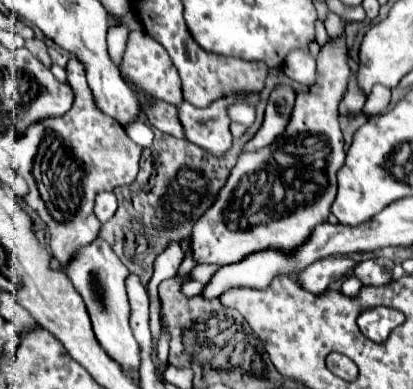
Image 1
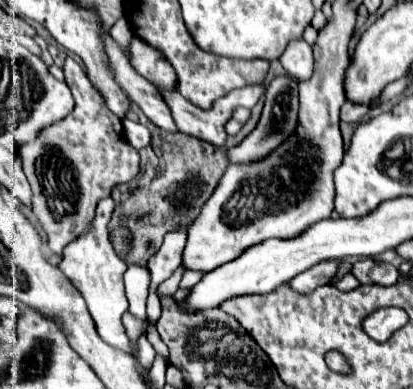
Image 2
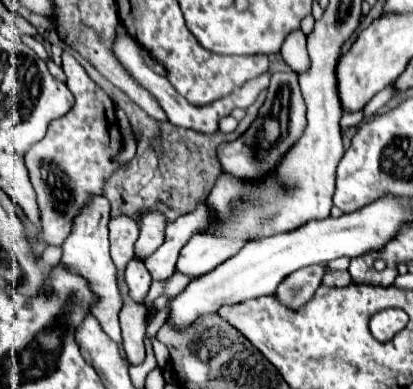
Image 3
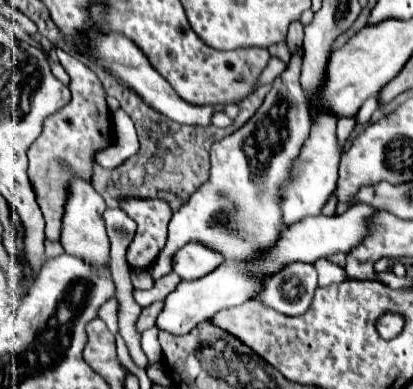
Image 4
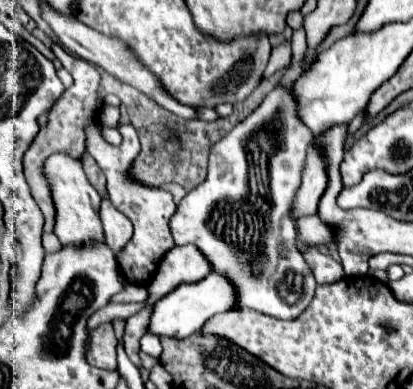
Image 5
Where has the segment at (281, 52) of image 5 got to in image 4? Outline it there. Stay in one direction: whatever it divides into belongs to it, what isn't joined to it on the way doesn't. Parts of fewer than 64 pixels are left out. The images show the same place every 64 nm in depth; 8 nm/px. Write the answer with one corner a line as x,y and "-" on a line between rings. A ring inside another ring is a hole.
272,56
270,62
268,62
268,66
266,66
266,70
260,74
260,80
258,80
256,88
258,88
258,86
264,86
264,84
270,84
270,82
272,82
276,76
280,76
284,70
286,70
286,62
280,60
278,56

